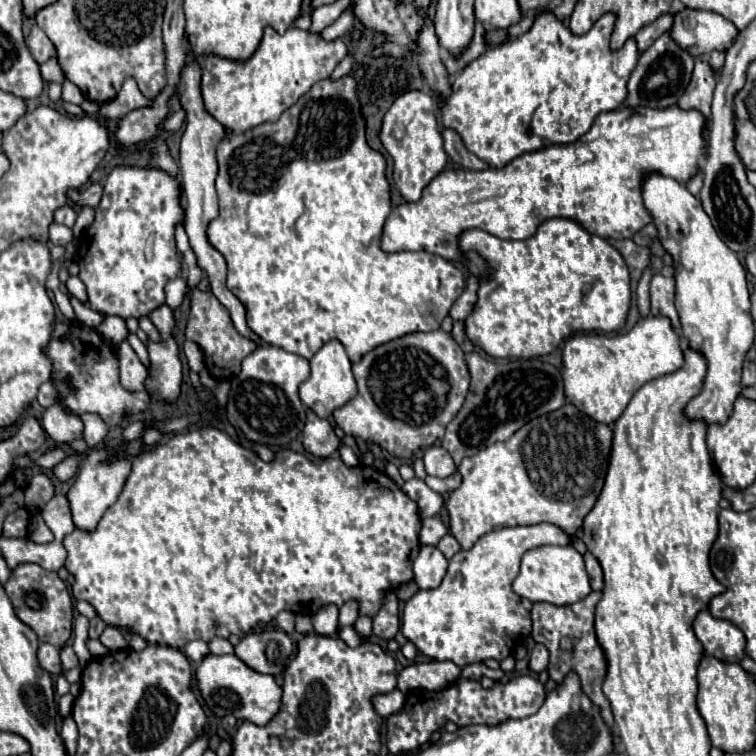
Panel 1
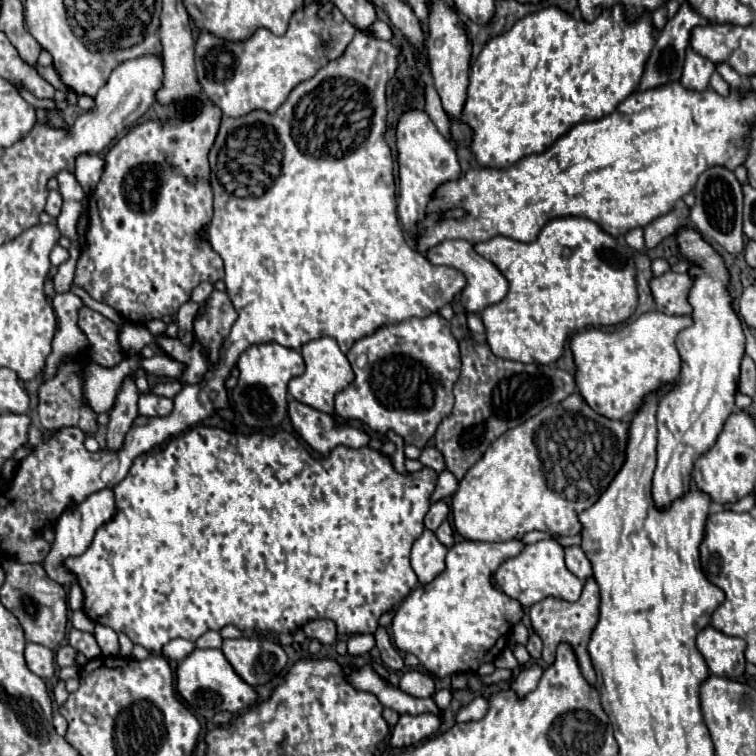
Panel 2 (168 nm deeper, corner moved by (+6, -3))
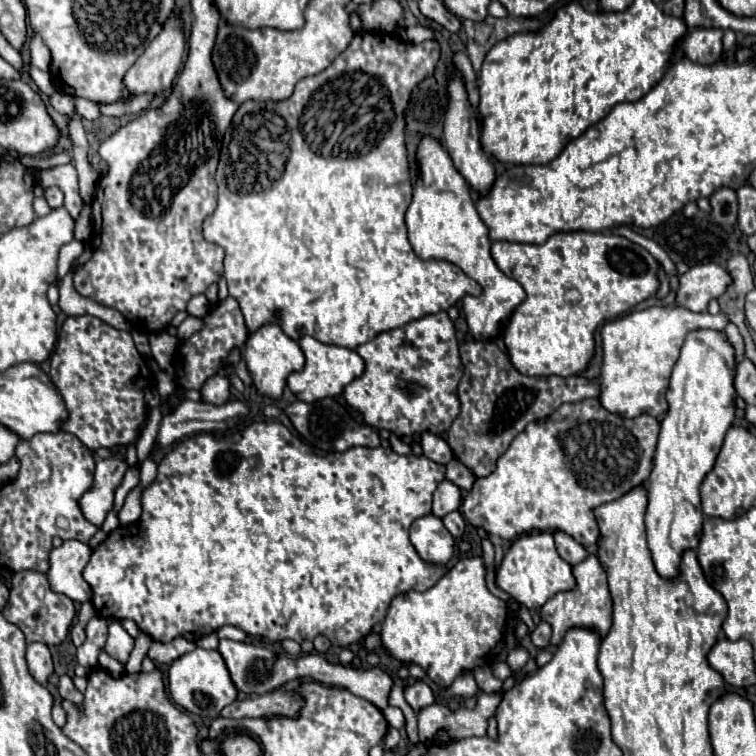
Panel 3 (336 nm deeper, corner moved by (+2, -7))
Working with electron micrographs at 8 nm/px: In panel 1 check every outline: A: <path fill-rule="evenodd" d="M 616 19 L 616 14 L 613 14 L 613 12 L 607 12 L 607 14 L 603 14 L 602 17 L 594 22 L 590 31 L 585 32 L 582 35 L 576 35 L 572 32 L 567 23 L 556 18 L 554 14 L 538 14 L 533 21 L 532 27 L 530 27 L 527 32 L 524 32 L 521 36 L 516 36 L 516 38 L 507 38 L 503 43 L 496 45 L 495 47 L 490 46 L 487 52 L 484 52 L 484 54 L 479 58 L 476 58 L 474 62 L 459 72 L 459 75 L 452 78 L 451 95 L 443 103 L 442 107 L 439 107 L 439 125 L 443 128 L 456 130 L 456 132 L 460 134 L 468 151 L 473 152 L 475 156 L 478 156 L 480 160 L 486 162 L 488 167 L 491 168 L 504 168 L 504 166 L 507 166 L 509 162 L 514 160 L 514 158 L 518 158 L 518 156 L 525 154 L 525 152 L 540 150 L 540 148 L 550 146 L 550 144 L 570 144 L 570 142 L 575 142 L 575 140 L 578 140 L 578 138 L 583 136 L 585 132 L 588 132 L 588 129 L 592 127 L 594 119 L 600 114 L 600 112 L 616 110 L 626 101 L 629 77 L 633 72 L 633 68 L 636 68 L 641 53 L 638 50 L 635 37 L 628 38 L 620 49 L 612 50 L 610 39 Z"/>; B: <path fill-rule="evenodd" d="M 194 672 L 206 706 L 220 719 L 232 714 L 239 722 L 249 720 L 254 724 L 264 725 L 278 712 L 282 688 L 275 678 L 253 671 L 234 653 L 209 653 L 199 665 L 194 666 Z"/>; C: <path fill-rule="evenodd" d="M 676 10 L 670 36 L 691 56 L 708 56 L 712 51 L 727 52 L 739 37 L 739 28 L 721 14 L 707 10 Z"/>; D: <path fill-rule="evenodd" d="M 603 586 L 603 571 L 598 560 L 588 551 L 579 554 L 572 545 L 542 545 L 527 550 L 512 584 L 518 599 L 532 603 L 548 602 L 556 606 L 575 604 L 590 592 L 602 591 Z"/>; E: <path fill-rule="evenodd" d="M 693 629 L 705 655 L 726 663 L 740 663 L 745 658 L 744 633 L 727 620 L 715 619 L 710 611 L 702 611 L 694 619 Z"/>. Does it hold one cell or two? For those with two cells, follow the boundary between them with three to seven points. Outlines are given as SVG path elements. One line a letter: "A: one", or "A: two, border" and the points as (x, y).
A: one
B: one
C: one
D: two, border (583, 554), (583, 564), (589, 585), (593, 590)
E: one

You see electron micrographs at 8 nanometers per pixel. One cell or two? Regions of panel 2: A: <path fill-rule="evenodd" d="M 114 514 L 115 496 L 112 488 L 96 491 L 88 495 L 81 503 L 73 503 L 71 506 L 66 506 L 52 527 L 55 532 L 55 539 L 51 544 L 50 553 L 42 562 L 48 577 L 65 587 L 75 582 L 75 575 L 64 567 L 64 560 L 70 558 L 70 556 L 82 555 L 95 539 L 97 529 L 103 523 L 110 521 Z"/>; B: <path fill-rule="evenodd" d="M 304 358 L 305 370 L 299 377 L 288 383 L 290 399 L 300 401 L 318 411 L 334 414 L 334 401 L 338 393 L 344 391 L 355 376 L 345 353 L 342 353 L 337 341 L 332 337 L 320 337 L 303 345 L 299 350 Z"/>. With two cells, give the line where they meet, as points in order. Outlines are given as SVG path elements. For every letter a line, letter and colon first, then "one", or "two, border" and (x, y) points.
A: one
B: one

